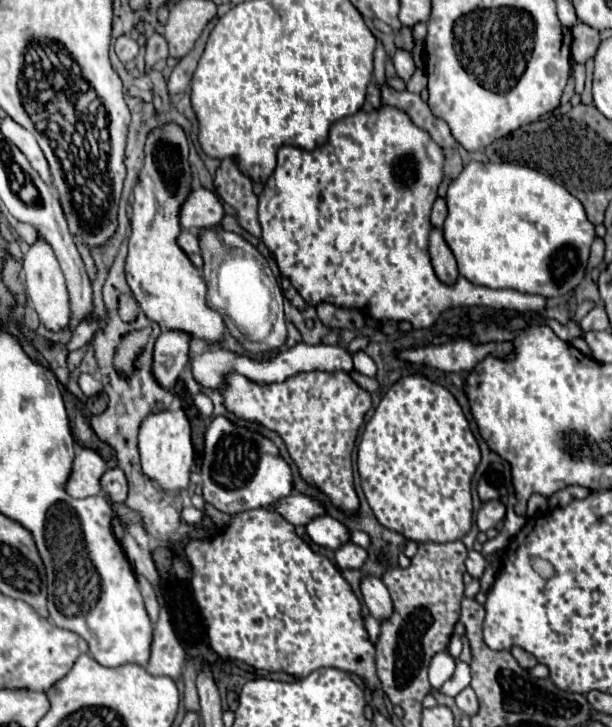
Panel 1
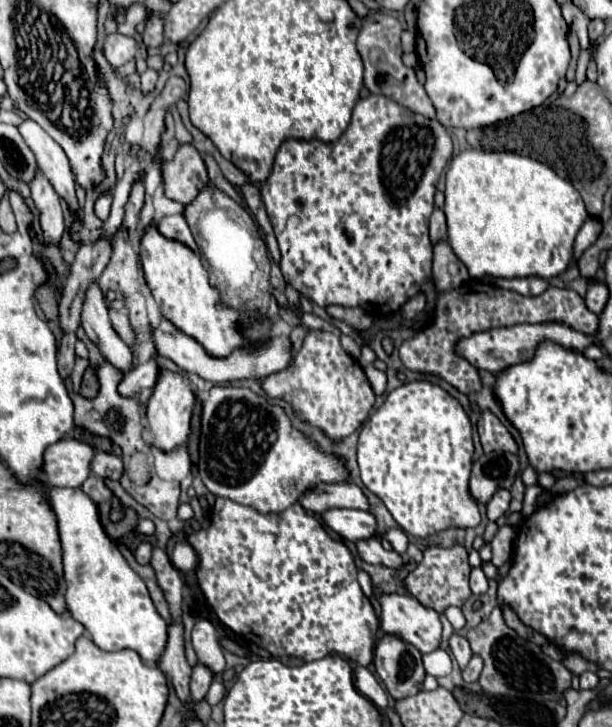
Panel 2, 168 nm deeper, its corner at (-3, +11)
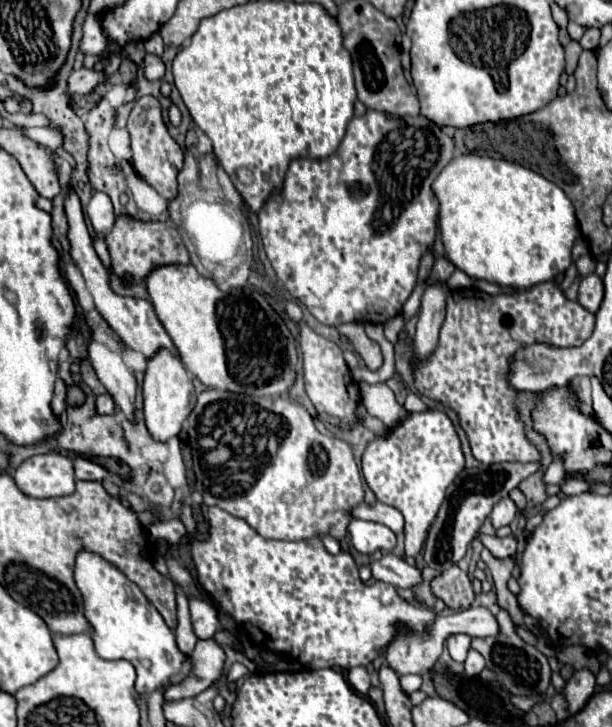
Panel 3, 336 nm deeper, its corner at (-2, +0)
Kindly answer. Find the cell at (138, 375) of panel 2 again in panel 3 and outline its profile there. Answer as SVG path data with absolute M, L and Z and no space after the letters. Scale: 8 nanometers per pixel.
M102 394L102 396L96 398L96 408L102 414L112 414L116 410L116 404L114 404L114 400L112 400L110 394Z

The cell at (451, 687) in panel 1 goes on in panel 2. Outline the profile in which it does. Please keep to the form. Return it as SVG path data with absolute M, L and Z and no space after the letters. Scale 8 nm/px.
M451 635L449 647L451 647L451 651L453 651L459 667L465 669L465 665L469 663L469 659L471 659L471 655L473 655L473 651L471 651L471 647L469 647L469 641L467 641L463 635Z

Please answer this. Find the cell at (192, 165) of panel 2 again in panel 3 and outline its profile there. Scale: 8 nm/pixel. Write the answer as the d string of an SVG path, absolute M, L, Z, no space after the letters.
M142 96L136 100L136 106L128 118L128 130L132 138L132 156L134 156L134 172L148 182L160 196L166 200L174 200L178 194L178 172L184 168L184 150L178 142L168 134L166 124L162 120L162 108L158 98Z

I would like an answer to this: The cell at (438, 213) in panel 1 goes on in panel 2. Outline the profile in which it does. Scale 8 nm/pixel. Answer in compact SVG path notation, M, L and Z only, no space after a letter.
M435 209L433 215L431 215L431 221L429 221L429 237L431 237L431 243L433 243L433 245L447 239L445 213L443 213L441 209Z

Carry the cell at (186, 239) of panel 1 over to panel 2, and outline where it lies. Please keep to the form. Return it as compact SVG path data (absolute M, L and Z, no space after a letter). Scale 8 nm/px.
M167 215L167 217L161 217L155 223L155 227L157 227L157 231L163 237L167 237L171 241L179 241L179 243L187 245L191 251L199 253L199 247L195 243L195 239L193 239L193 235L189 231L189 225L187 225L187 221L185 221L183 215Z

